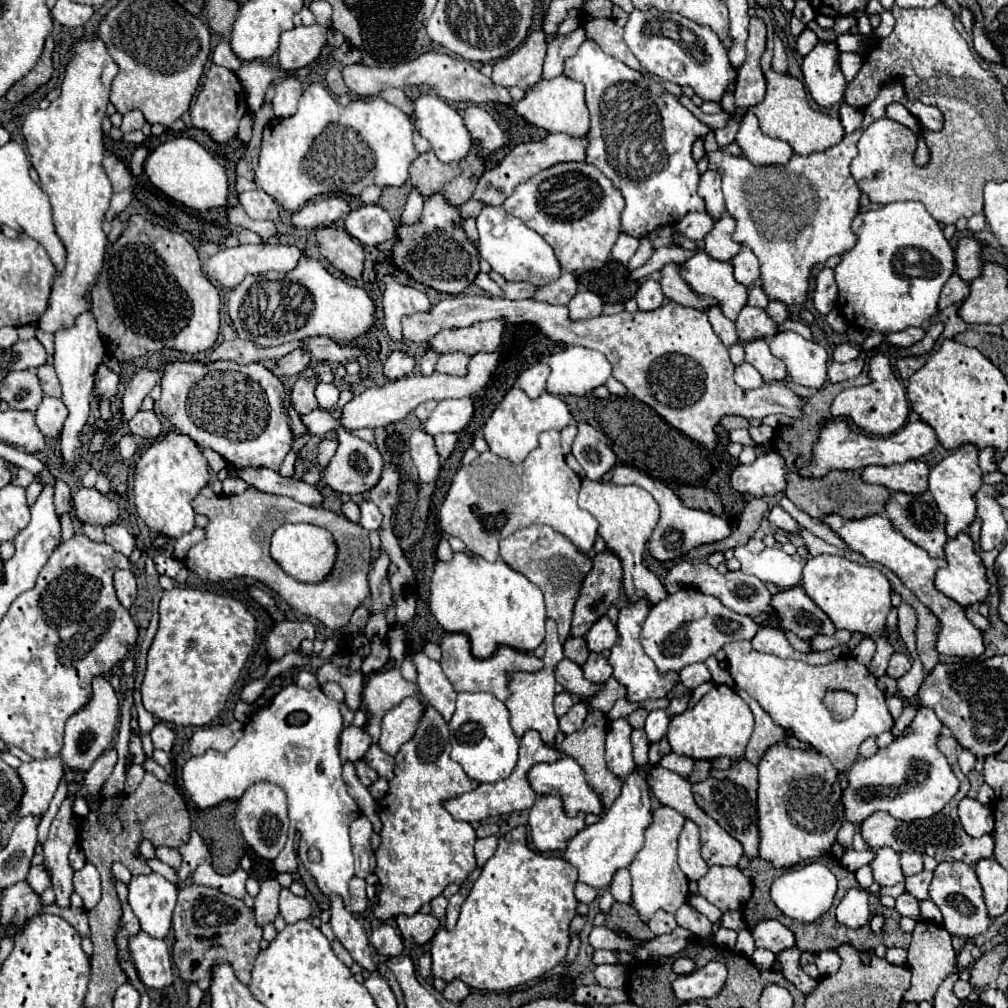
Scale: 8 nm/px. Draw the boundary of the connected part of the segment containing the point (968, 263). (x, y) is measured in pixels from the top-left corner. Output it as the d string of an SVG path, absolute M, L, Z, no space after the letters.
M963 237L955 249L955 261L957 261L957 275L965 281L973 281L977 275L981 275L983 267L981 243L977 243L975 237Z

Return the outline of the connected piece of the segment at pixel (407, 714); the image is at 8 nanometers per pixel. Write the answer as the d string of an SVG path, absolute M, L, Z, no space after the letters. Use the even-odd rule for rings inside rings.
M405 697L397 707L389 709L381 723L381 737L379 747L395 755L401 745L405 745L417 731L417 723L425 713L425 699L423 697Z

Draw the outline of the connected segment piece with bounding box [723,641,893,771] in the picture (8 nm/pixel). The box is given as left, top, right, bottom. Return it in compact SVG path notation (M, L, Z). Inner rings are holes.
M745 641L745 643L727 643L723 649L727 653L729 673L731 673L733 681L735 681L735 685L739 689L747 691L753 699L757 699L759 705L771 715L775 725L779 725L783 729L789 729L799 741L811 743L819 753L827 755L837 771L849 771L849 767L857 761L857 753L859 753L861 741L865 741L871 735L877 737L877 735L881 735L885 729L889 729L893 725L893 717L889 715L889 709L885 705L885 695L877 689L875 677L867 671L865 665L857 663L851 657L839 657L837 661L827 663L827 665L807 665L803 661L779 659L775 655L759 653L759 651L755 651L751 647L749 641ZM827 691L849 691L851 695L857 697L857 707L855 707L855 711L853 711L853 715L849 719L835 719L833 711L829 711L829 707L825 707L823 699L825 699Z

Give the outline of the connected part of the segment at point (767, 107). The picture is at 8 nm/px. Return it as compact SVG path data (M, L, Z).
M756 7L756 15L765 19L767 27L766 49L763 57L761 57L761 67L763 67L765 79L767 79L767 93L765 93L765 99L759 105L751 107L751 111L757 115L757 119L761 123L761 129L769 137L777 137L781 141L787 141L797 155L811 155L815 151L825 151L825 149L837 145L845 135L841 121L833 119L823 111L811 109L811 105L807 101L807 95L805 95L805 87L797 77L793 77L789 73L773 71L771 61L774 48L774 22L768 11L763 7Z

